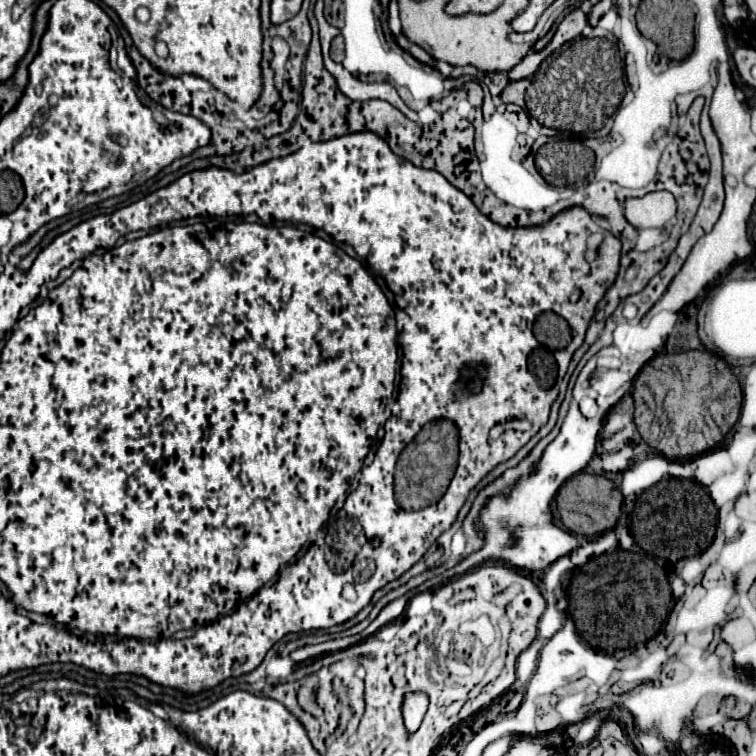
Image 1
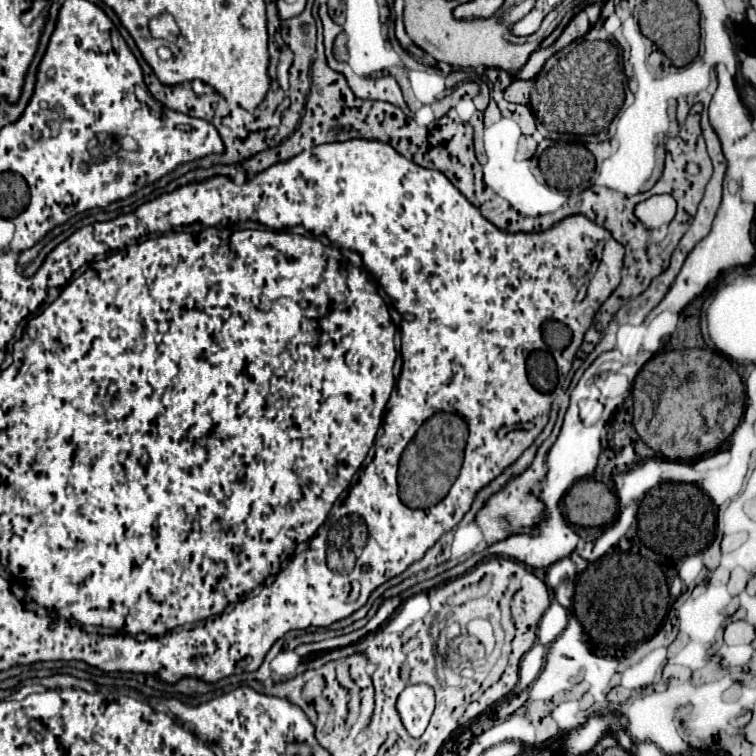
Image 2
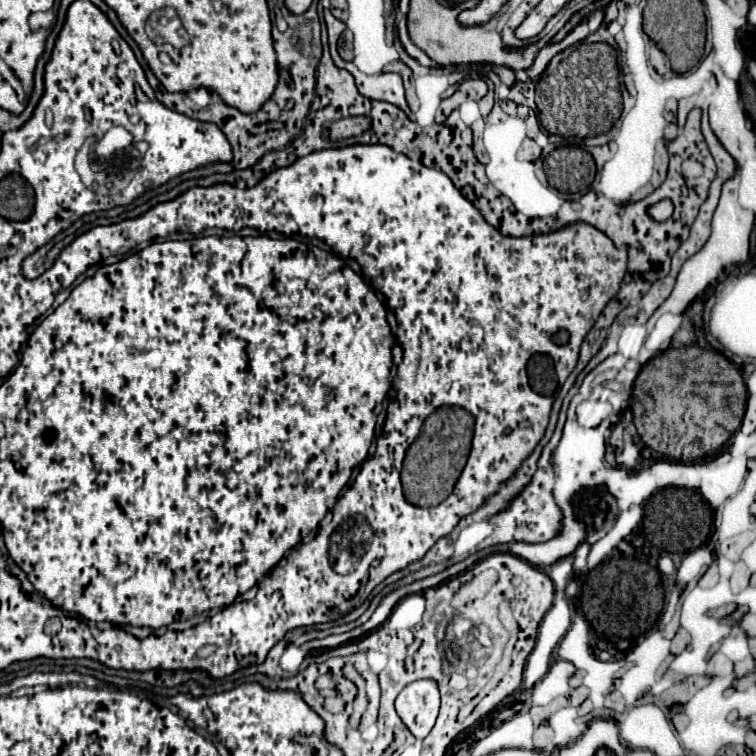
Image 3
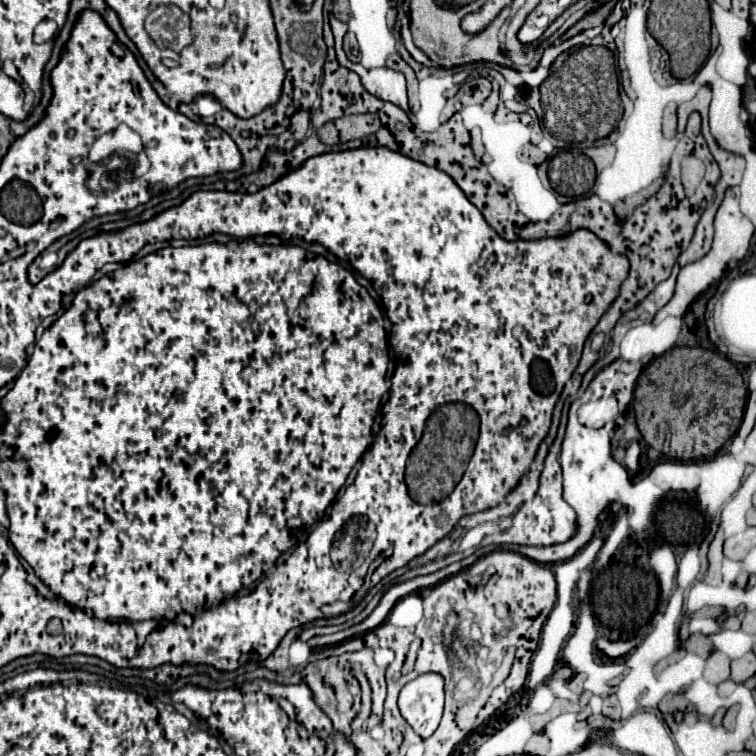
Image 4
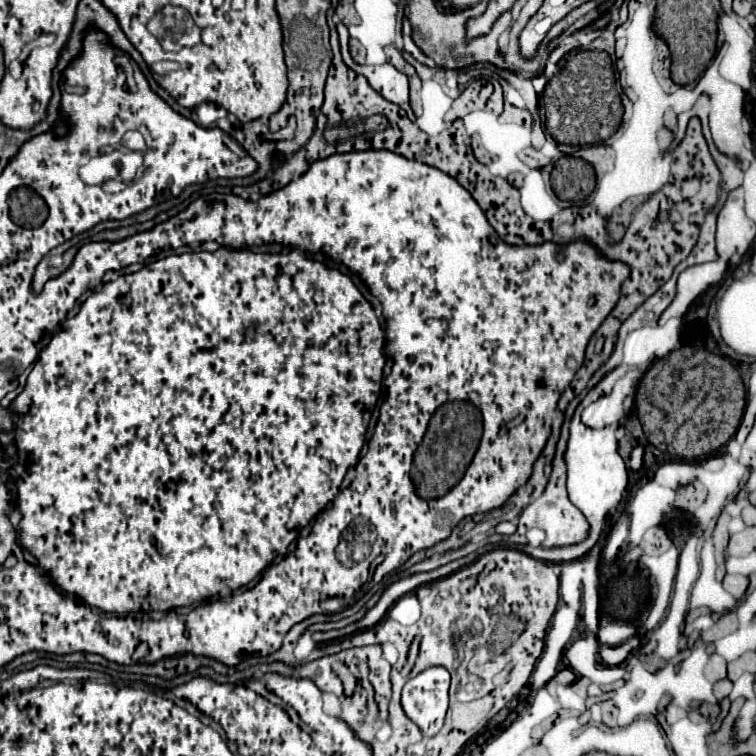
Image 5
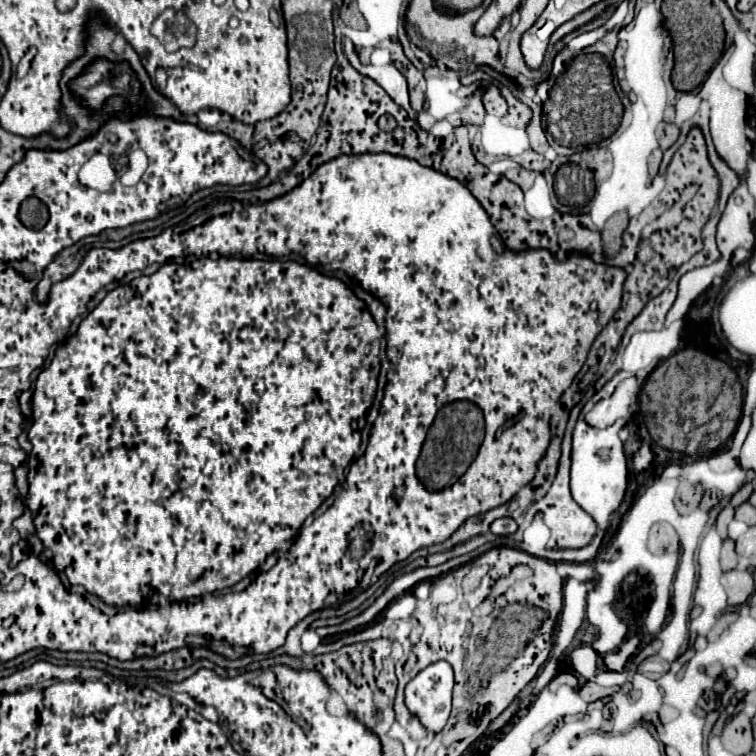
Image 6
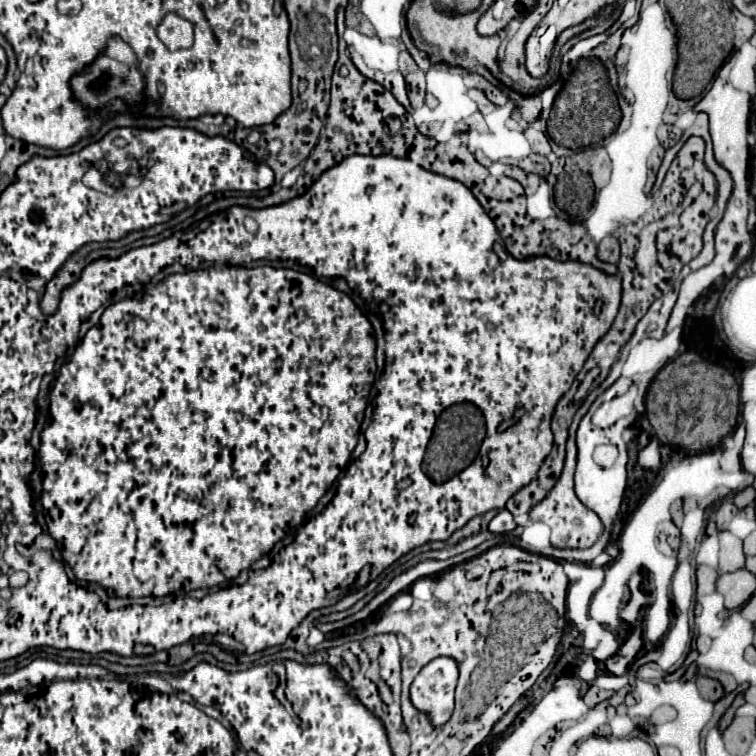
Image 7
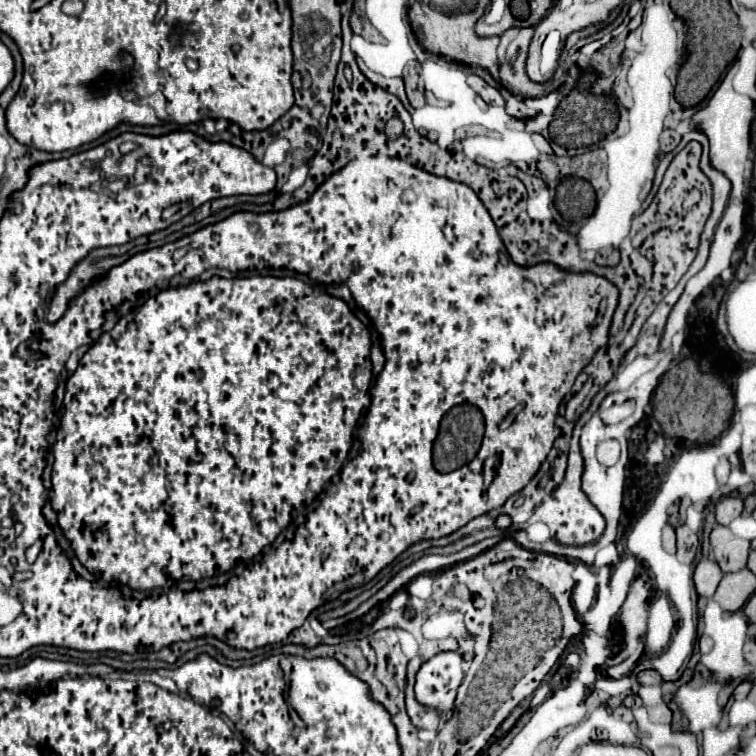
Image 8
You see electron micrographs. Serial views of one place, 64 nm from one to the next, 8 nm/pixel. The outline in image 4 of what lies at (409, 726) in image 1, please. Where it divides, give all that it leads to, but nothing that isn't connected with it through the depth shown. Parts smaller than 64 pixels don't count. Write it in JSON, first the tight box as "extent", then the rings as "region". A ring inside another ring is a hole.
{"extent":[400,674,444,738],"region":[[[424,674],[400,690],[402,718],[420,738],[428,738],[440,724],[444,708],[444,680],[440,674]]]}

